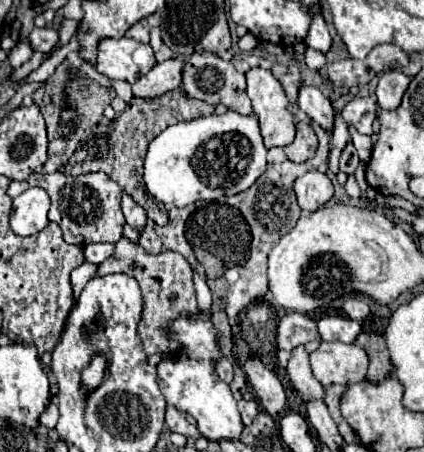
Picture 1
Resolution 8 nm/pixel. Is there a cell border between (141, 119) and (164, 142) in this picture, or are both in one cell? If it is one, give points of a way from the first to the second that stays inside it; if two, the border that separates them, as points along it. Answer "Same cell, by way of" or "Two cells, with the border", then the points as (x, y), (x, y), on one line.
Two cells, with the border (168, 210), (145, 187), (143, 179), (144, 158), (147, 154), (149, 143), (161, 131), (175, 123), (192, 121), (199, 117), (214, 114)

